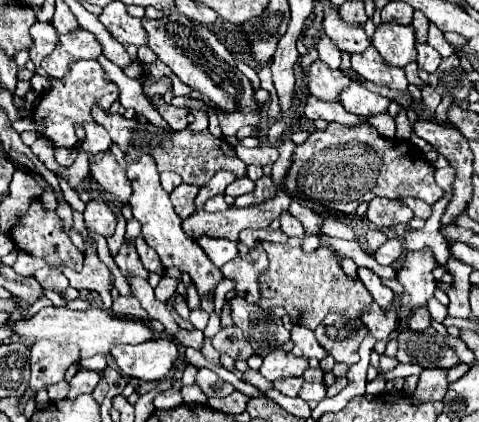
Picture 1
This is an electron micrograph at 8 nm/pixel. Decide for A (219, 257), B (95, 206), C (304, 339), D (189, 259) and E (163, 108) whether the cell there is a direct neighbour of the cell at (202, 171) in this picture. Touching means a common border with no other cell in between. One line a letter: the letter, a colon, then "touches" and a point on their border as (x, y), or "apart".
A: apart
B: apart
C: apart
D: touches (145, 152)
E: touches (178, 130)

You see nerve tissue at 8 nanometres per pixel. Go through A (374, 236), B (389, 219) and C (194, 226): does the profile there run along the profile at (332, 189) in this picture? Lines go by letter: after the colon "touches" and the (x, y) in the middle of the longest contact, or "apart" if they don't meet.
A: apart
B: touches (386, 197)
C: touches (286, 192)

